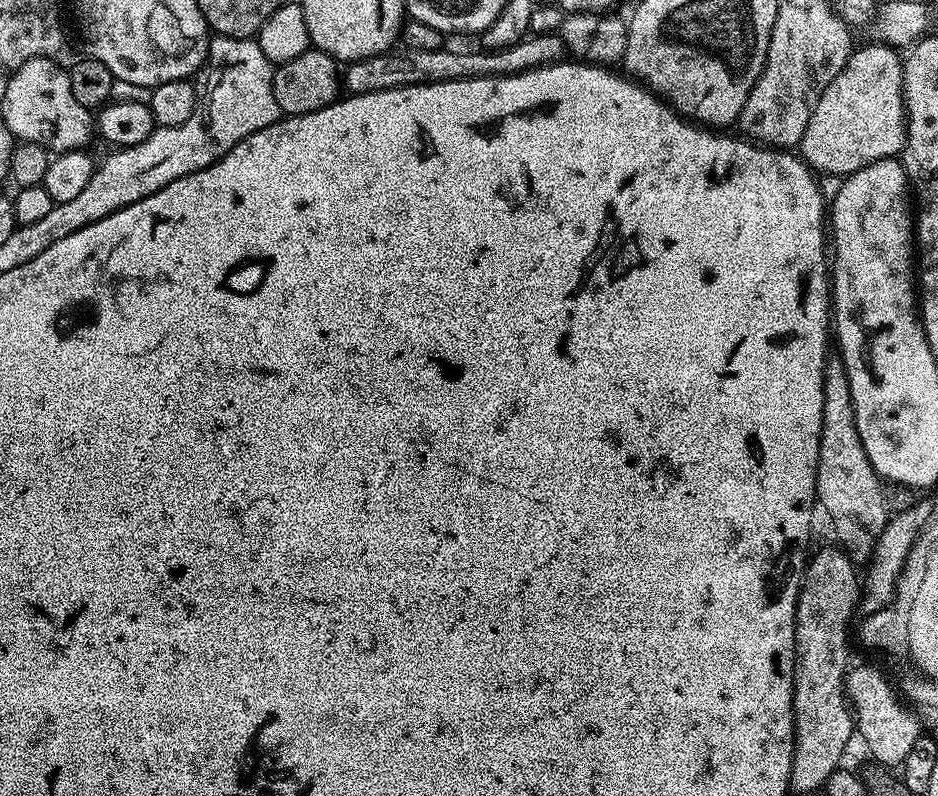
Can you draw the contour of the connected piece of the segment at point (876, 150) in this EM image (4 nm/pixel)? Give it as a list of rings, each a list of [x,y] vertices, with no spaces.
[[[869,42],[865,48],[857,47],[853,51],[852,56],[846,62],[846,66],[842,66],[842,70],[838,74],[838,78],[834,78],[834,82],[830,82],[830,86],[826,86],[826,90],[822,94],[822,98],[815,106],[812,107],[810,114],[810,122],[806,126],[806,130],[802,134],[798,145],[798,155],[808,163],[813,173],[821,174],[825,172],[828,176],[837,176],[843,178],[849,176],[851,172],[862,170],[866,166],[870,166],[879,160],[890,160],[899,157],[904,151],[904,138],[906,135],[906,117],[904,114],[904,65],[902,56],[895,47],[888,47],[885,43]]]

